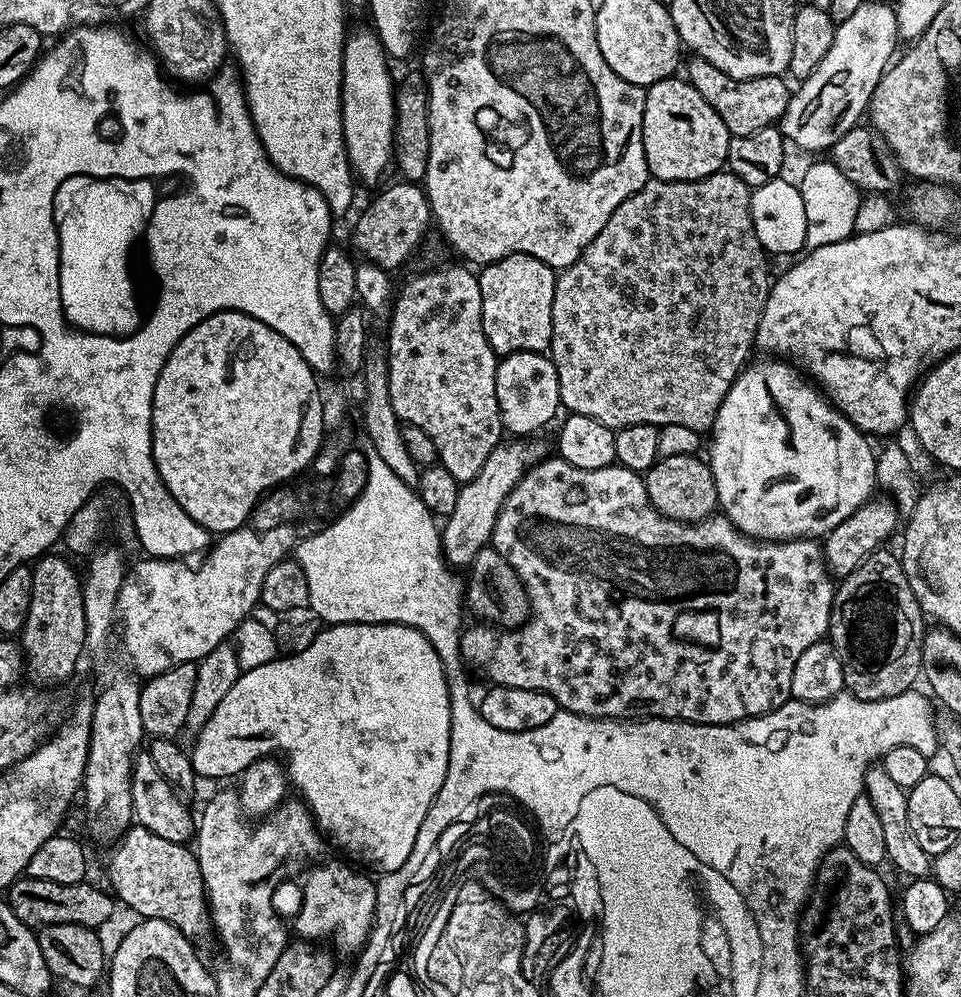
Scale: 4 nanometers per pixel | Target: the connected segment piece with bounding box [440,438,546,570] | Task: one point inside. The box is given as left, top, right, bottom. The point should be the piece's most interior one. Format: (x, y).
(468, 529)

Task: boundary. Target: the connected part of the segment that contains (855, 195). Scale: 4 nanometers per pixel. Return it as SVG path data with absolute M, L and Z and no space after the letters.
M820 158L817 160L820 161L810 165L805 170L804 177L798 180L802 202L806 206L806 245L809 249L830 246L830 242L842 242L848 236L853 235L855 233L855 218L862 199L860 189L854 186L854 182L850 182L850 178L846 178L846 174L842 174L842 170L838 170L838 166L832 164L831 159Z

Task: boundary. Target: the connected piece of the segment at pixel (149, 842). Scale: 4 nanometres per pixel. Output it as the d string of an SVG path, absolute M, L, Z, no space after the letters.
M132 826L113 848L116 849L108 860L108 880L119 903L121 900L126 907L133 908L137 917L170 922L170 926L189 938L197 938L204 931L209 931L210 913L202 870L196 861L195 851L188 844L166 842L166 838L150 834L150 830Z

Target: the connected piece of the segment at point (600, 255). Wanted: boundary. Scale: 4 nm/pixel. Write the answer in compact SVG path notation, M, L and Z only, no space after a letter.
M721 170L701 180L657 180L649 178L598 230L598 234L582 250L582 254L569 268L556 277L554 306L552 307L552 346L550 359L558 370L558 390L561 405L571 414L586 414L586 418L598 418L602 426L619 430L626 426L654 424L663 426L690 426L701 434L711 433L714 418L730 390L730 386L749 363L748 355L754 352L758 322L768 301L770 275L769 253L758 242L752 221L752 193L746 182L733 172Z

